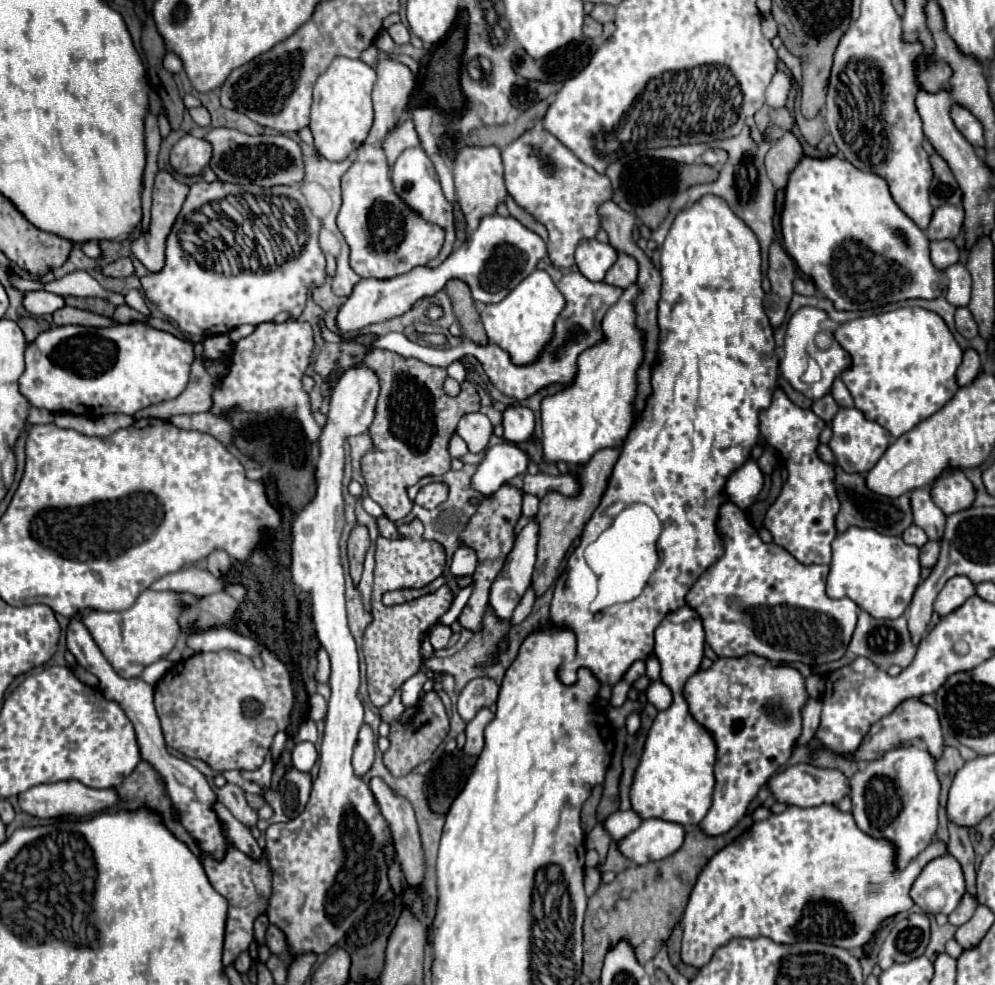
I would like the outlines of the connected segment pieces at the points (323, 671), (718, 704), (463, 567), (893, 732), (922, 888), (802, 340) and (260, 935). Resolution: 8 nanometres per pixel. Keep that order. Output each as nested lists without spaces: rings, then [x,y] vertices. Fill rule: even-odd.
[[[319,648],[317,652],[317,660],[319,660],[319,666],[317,666],[317,672],[315,672],[315,680],[319,684],[327,684],[329,682],[329,674],[331,674],[331,668],[329,668],[329,656],[323,648]]]
[[[747,654],[743,658],[719,658],[709,670],[699,670],[685,682],[683,696],[687,700],[689,714],[713,736],[717,746],[713,802],[707,816],[699,822],[699,828],[709,836],[719,836],[729,832],[745,816],[745,810],[757,796],[759,788],[789,760],[795,740],[801,734],[801,708],[807,702],[805,680],[791,666],[775,666],[765,658]],[[731,684],[739,684],[743,688],[739,696],[729,694]]]
[[[459,546],[455,550],[455,556],[451,560],[451,566],[449,566],[449,574],[453,578],[463,578],[463,576],[471,576],[475,572],[475,566],[477,566],[477,558],[475,558],[475,552],[473,550],[467,550],[467,546]]]
[[[915,698],[911,702],[903,702],[903,706],[899,706],[899,710],[893,710],[887,718],[881,718],[879,722],[875,722],[875,726],[871,726],[867,738],[863,738],[863,746],[853,754],[853,760],[869,762],[871,758],[879,758],[879,754],[885,754],[887,750],[891,750],[891,746],[899,746],[899,742],[911,742],[913,738],[923,738],[931,756],[935,756],[935,758],[945,748],[943,730],[941,730],[935,708],[923,704],[921,700],[915,700]]]
[[[947,854],[931,860],[917,876],[911,898],[927,914],[951,914],[965,894],[965,878],[959,862]]]
[[[803,308],[795,312],[786,328],[783,344],[785,355],[780,361],[781,376],[789,380],[795,390],[805,392],[813,400],[831,392],[833,380],[839,376],[837,368],[845,368],[845,360],[847,360],[847,368],[851,366],[851,356],[839,346],[833,333],[821,330],[821,322],[827,318],[829,316],[819,308]]]
[[[261,914],[257,920],[255,920],[255,940],[257,944],[265,944],[265,930],[269,926],[269,920],[265,914]]]

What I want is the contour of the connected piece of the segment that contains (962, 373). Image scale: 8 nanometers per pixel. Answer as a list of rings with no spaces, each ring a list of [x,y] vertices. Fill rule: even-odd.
[[[967,350],[967,352],[963,354],[961,366],[957,368],[955,382],[957,382],[959,386],[967,386],[967,384],[971,384],[971,382],[975,380],[977,372],[979,372],[979,356],[977,356],[975,350]]]

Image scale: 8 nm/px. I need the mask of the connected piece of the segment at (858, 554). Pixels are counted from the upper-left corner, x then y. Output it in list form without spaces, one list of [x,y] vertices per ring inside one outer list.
[[[851,526],[835,536],[831,548],[833,560],[825,588],[829,598],[851,598],[873,618],[899,618],[905,612],[921,578],[917,546],[905,544],[901,536],[885,536],[871,528]]]

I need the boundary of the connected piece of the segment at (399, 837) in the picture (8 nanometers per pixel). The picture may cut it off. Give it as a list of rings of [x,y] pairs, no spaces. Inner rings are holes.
[[[373,778],[369,782],[369,786],[371,786],[371,790],[373,790],[373,794],[379,802],[381,814],[387,818],[387,822],[391,826],[393,840],[395,840],[395,850],[397,850],[397,860],[401,864],[403,876],[411,886],[419,886],[419,892],[421,892],[421,880],[423,880],[423,874],[425,874],[425,860],[423,860],[423,850],[421,850],[421,842],[419,842],[415,812],[411,810],[411,804],[405,798],[399,798],[399,794],[395,794],[381,778]]]

